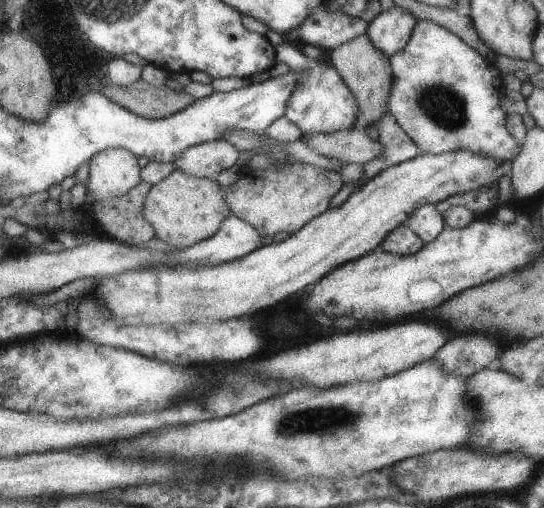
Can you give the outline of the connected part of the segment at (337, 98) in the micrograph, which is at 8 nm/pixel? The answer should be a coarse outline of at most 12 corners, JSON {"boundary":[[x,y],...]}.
{"boundary":[[286,41],[297,75],[284,116],[304,134],[353,127],[357,104],[331,64]]}

